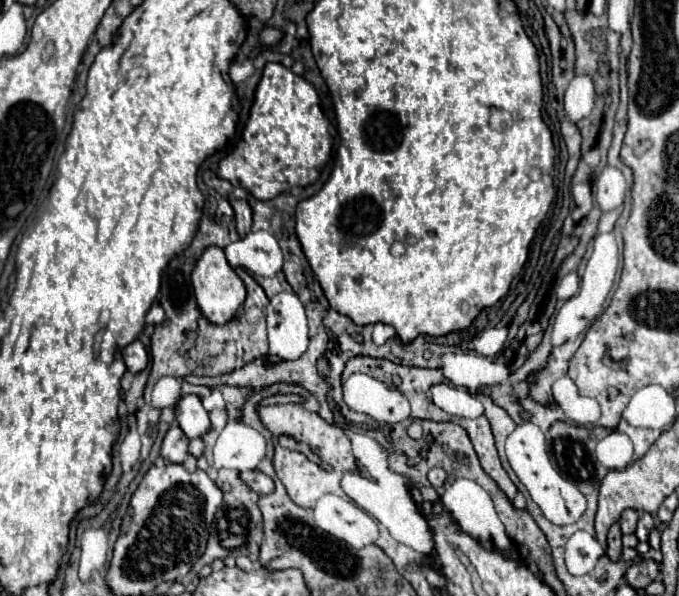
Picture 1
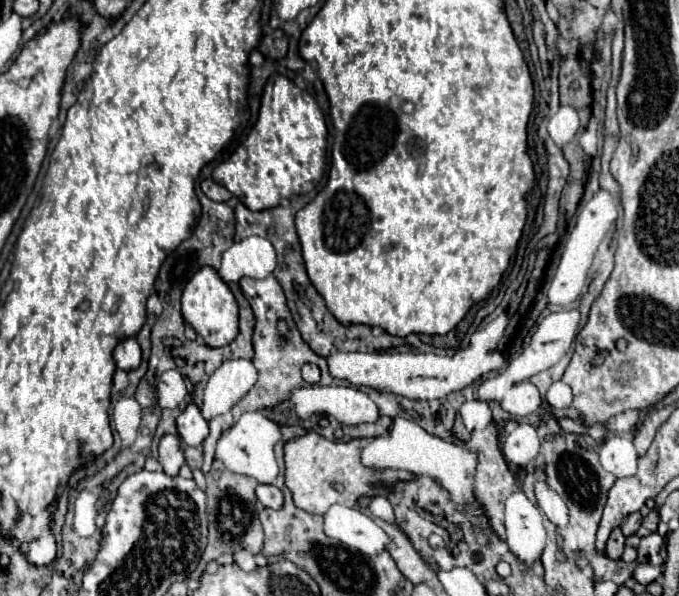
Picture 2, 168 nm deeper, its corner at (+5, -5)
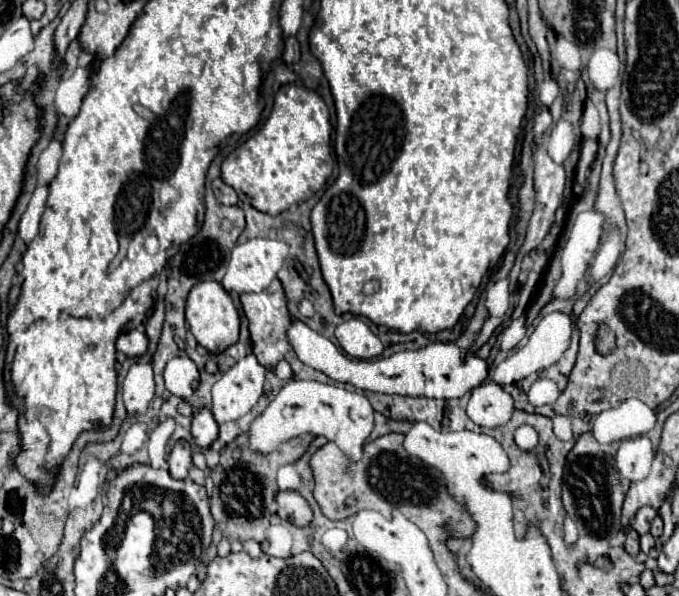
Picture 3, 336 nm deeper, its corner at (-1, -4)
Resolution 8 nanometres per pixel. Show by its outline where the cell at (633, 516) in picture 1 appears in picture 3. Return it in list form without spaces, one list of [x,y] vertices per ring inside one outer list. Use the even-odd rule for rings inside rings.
[[[643,507],[637,511],[635,519],[633,519],[633,529],[639,533],[639,535],[645,535],[649,533],[649,527],[651,527],[651,521],[655,519],[657,511],[651,509],[651,507]]]

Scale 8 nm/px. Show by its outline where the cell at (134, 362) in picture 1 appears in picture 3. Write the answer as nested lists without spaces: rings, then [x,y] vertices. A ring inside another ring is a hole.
[[[133,329],[129,333],[119,335],[117,339],[117,349],[125,355],[125,357],[143,357],[147,351],[147,335],[139,329]]]

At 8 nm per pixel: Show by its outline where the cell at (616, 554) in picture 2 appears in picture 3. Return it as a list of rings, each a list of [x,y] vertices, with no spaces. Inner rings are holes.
[[[627,529],[627,539],[625,539],[625,551],[635,557],[639,553],[639,535],[633,529]]]

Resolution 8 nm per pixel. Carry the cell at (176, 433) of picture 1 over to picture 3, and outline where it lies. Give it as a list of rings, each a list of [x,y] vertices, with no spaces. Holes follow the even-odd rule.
[[[179,439],[173,445],[173,449],[167,457],[167,463],[169,463],[169,473],[175,479],[185,479],[187,471],[191,467],[191,445],[185,439]]]

